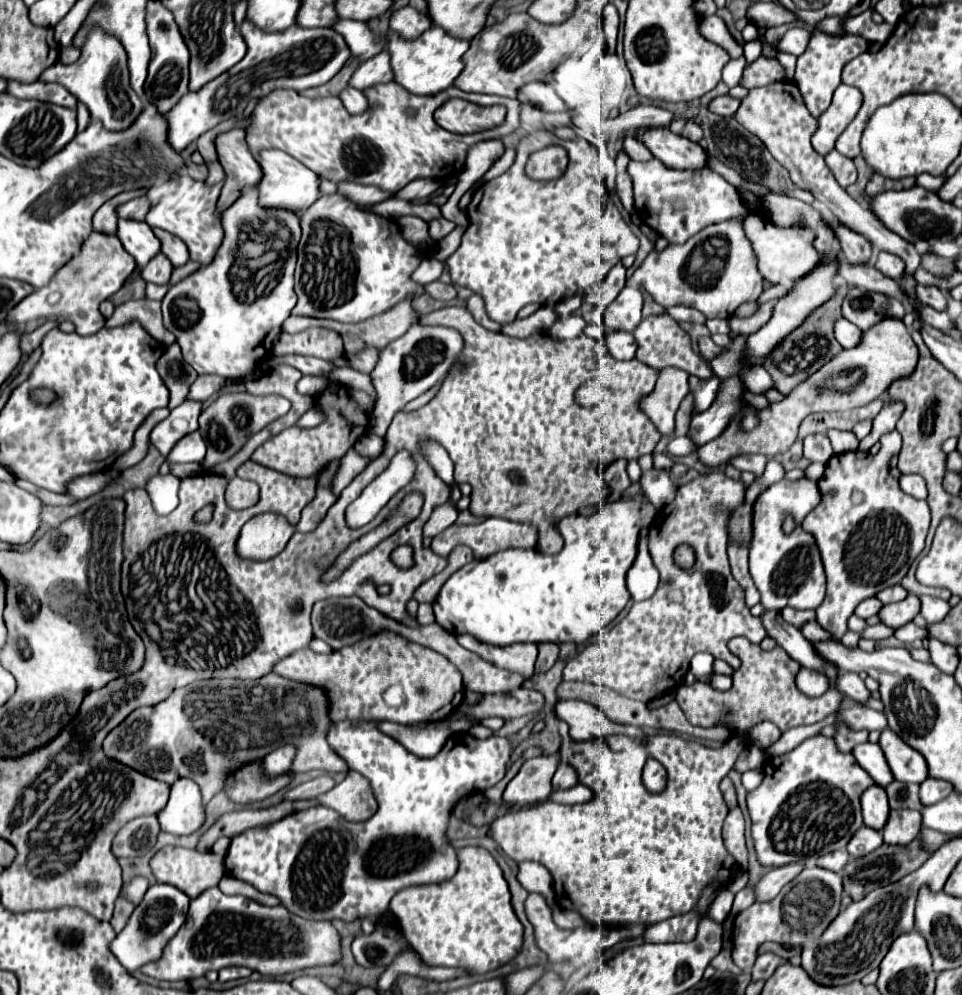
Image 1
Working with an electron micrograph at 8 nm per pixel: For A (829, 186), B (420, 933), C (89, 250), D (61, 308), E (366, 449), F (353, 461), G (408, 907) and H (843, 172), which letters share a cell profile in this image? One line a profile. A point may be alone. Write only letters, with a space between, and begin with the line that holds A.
A
B G
C D
E
F
H

